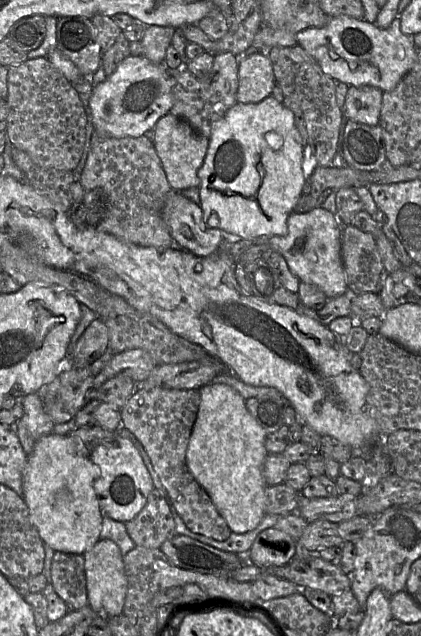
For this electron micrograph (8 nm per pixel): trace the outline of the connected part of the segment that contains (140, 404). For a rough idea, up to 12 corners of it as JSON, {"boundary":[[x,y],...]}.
{"boundary":[[136,388],[121,425],[187,528],[232,531],[186,464],[200,389]]}

